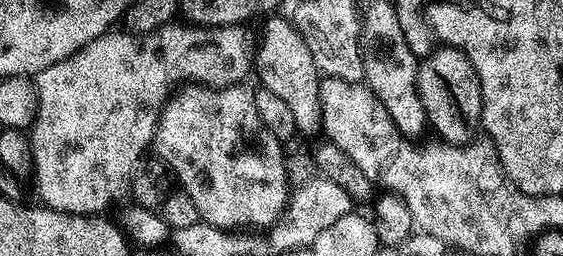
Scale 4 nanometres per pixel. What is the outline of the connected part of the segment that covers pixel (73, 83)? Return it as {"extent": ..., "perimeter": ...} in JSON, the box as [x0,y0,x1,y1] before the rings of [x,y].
{"extent":[28,22,255,216],"perimeter":[[[174,22],[168,24],[167,26],[163,26],[159,30],[155,30],[154,32],[148,32],[147,34],[139,34],[136,36],[134,32],[130,32],[128,30],[120,30],[121,32],[117,32],[118,30],[110,30],[104,32],[99,38],[95,38],[91,42],[87,42],[87,46],[83,46],[79,49],[75,54],[71,54],[67,58],[63,58],[63,62],[55,62],[55,66],[47,66],[47,70],[43,70],[42,72],[37,73],[35,77],[35,83],[37,85],[37,117],[33,119],[33,127],[31,131],[28,133],[29,137],[29,145],[33,147],[33,176],[37,178],[37,192],[41,195],[40,203],[47,208],[53,208],[56,212],[74,212],[76,216],[88,216],[90,214],[101,214],[106,210],[105,207],[108,206],[112,200],[117,200],[121,195],[126,195],[129,192],[129,183],[131,182],[131,178],[133,177],[133,171],[135,170],[135,166],[139,161],[143,159],[143,157],[150,151],[153,135],[155,134],[155,130],[157,129],[157,120],[161,117],[161,110],[165,106],[166,100],[169,99],[171,93],[178,86],[184,85],[186,82],[196,82],[202,86],[208,86],[210,88],[231,88],[242,83],[241,80],[245,75],[250,75],[251,69],[255,64],[255,40],[249,37],[248,27],[239,25],[239,24],[228,24],[227,26],[219,26],[218,28],[206,28],[199,24],[190,24],[188,22]]]}

